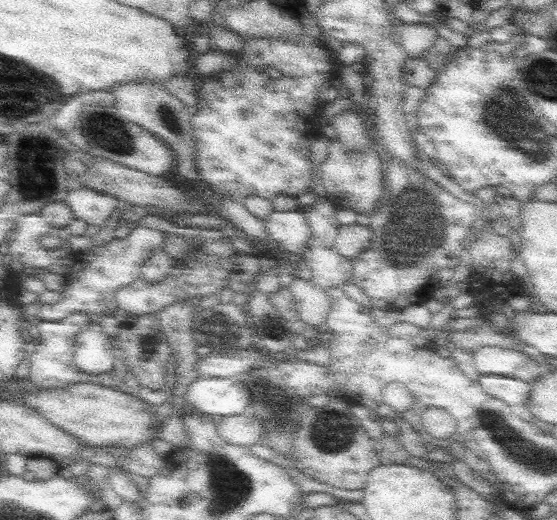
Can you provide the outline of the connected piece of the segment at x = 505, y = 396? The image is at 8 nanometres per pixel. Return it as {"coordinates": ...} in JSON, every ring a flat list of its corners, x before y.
{"coordinates":[[499,374,481,375,477,381,491,396,504,400,511,407,515,404,527,405,530,397,528,382]]}

